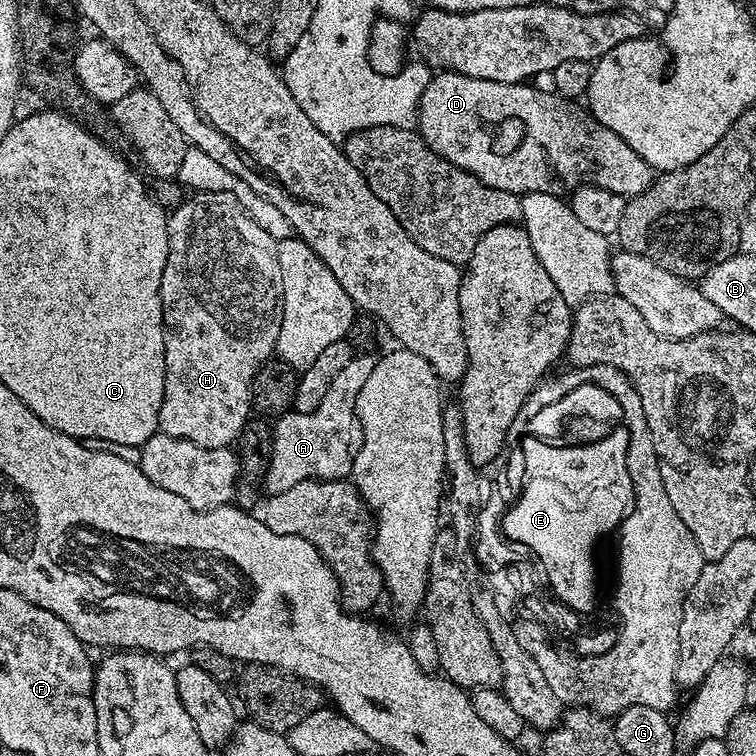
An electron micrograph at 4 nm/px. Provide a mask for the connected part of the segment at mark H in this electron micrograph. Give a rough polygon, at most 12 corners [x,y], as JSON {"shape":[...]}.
{"shape":[[171,209],[159,431],[235,445],[283,314],[277,240]]}

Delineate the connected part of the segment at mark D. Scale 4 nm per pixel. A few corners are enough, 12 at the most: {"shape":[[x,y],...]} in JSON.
{"shape":[[437,71],[420,137],[494,190],[631,198],[653,168],[587,107]]}

